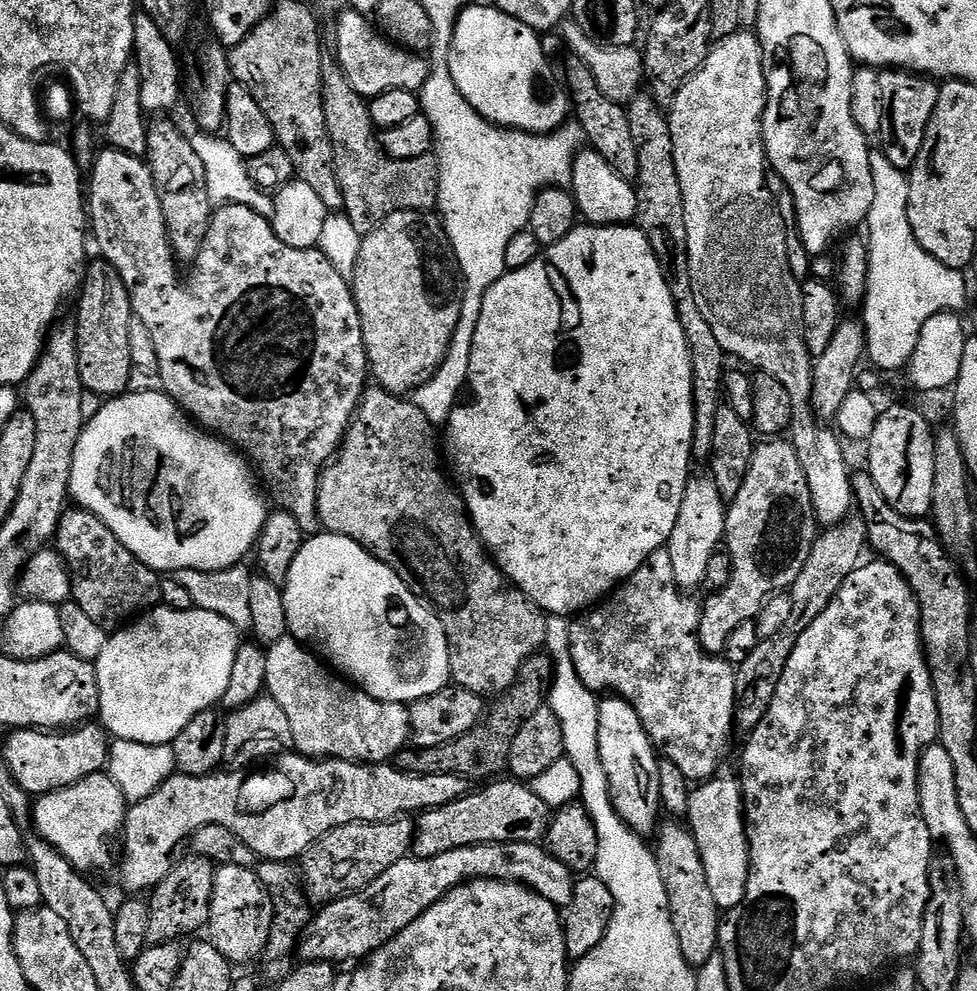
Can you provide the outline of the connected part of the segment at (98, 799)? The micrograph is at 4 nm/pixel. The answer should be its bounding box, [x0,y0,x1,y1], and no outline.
[32,771,130,873]

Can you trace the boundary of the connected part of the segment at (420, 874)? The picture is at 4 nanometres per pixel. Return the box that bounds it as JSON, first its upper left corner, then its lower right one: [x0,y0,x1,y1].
[298,842,576,966]

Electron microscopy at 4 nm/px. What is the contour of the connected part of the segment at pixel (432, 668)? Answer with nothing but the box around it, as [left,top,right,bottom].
[282,534,452,706]

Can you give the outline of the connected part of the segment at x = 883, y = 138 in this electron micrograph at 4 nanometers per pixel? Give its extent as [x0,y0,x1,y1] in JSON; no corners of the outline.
[879,70,940,170]

